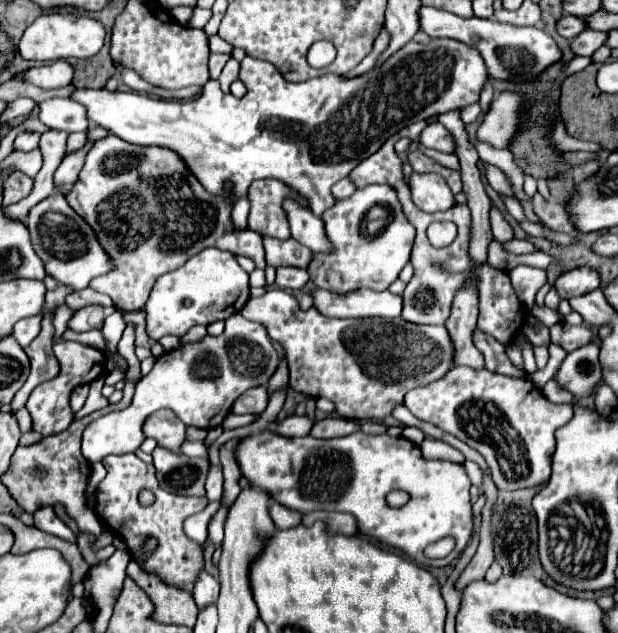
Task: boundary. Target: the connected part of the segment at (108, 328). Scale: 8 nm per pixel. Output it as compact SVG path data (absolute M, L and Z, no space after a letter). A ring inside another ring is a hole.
M119 311L110 314L110 316L104 320L102 334L104 334L106 340L108 340L108 350L110 350L110 352L116 352L116 344L120 342L120 336L122 336L125 326L126 323L123 315Z

